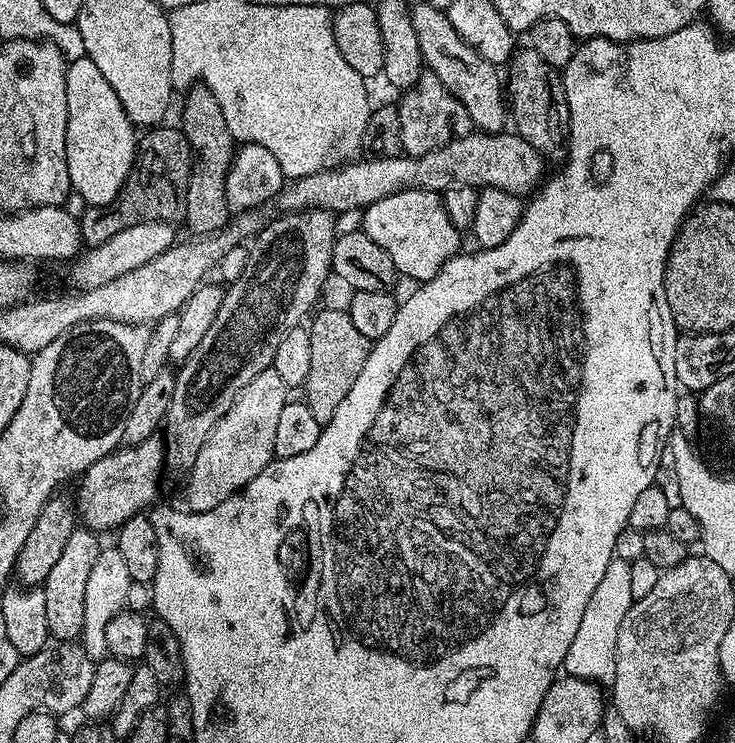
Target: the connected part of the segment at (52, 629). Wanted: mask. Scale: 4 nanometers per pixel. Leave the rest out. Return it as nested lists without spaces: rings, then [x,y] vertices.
[[[77,527],[70,534],[66,546],[62,550],[54,570],[44,579],[42,589],[46,598],[46,622],[48,631],[57,641],[72,642],[79,637],[82,630],[82,609],[86,607],[86,581],[90,578],[90,569],[94,566],[94,558],[98,558],[102,547],[97,533],[83,527]]]

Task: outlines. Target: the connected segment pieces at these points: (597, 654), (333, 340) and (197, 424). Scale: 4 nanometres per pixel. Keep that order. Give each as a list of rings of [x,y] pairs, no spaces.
[[[615,558],[610,562],[610,566],[606,566],[606,574],[602,574],[594,594],[590,594],[590,602],[582,614],[582,626],[578,626],[578,634],[574,634],[570,650],[566,650],[563,671],[567,675],[583,680],[595,680],[601,686],[607,685],[615,678],[618,630],[634,602],[630,592],[630,570],[629,561]]]
[[[343,307],[323,308],[311,317],[307,325],[310,334],[310,374],[306,374],[302,385],[302,396],[310,406],[310,414],[314,414],[322,426],[334,418],[334,410],[342,406],[342,398],[346,398],[354,382],[358,382],[358,374],[362,374],[362,366],[366,366],[366,358],[372,349],[366,334],[360,333],[358,326],[354,326],[354,318],[350,318],[348,311]]]
[[[323,208],[286,212],[277,217],[273,224],[272,221],[265,223],[256,233],[250,244],[248,265],[237,281],[227,285],[218,318],[214,318],[209,332],[202,337],[202,342],[198,342],[197,348],[179,365],[174,394],[168,403],[168,412],[162,425],[162,439],[169,469],[190,470],[194,466],[204,439],[226,414],[226,410],[234,406],[238,394],[242,394],[242,390],[250,386],[250,382],[254,382],[254,378],[258,378],[262,370],[272,367],[274,354],[278,354],[278,342],[282,342],[282,338],[286,338],[290,330],[301,327],[309,319],[313,309],[321,303],[319,300],[324,292],[324,283],[333,271],[332,251],[338,237],[337,217],[331,212],[325,212]]]

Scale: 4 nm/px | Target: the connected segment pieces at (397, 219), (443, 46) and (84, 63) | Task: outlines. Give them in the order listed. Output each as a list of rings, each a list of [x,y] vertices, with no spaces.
[[[406,190],[390,194],[370,207],[363,209],[362,230],[390,256],[401,277],[409,276],[412,282],[423,282],[434,278],[442,266],[461,251],[461,229],[450,222],[446,206],[439,192]]]
[[[430,2],[413,3],[411,9],[414,30],[418,33],[418,46],[422,46],[427,71],[435,74],[462,102],[462,106],[466,106],[466,114],[470,114],[473,129],[481,132],[505,131],[510,112],[506,107],[506,88],[502,83],[501,69],[486,62],[478,50],[462,40],[458,30],[454,30],[450,24],[445,9],[435,8]]]
[[[84,57],[82,59],[76,59],[68,64],[66,74],[66,102],[67,102],[67,128],[66,128],[66,162],[67,162],[67,174],[70,176],[71,186],[73,193],[79,196],[86,202],[85,205],[89,207],[104,207],[114,200],[118,193],[120,193],[121,186],[123,186],[126,177],[132,170],[132,164],[136,159],[136,153],[138,151],[138,140],[136,144],[137,131],[135,125],[133,125],[126,116],[125,110],[122,108],[122,102],[118,99],[118,94],[114,93],[114,90],[110,87],[110,82],[106,81],[106,78],[102,77],[102,72],[98,70],[94,62]]]

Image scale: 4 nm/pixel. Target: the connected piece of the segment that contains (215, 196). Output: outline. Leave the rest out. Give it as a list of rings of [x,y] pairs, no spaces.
[[[196,86],[185,96],[188,97],[184,100],[184,113],[180,116],[178,127],[192,148],[192,177],[186,190],[184,220],[196,231],[193,233],[211,234],[225,227],[230,220],[226,206],[226,174],[236,154],[238,141],[230,134],[226,114],[209,88]]]

